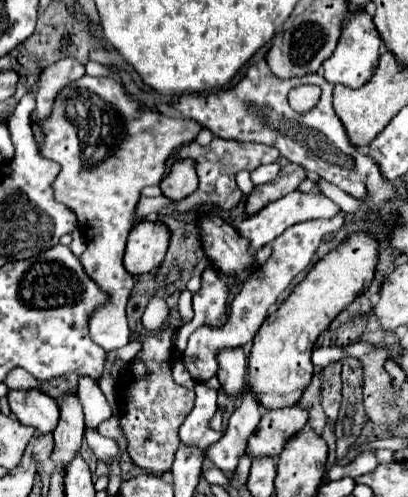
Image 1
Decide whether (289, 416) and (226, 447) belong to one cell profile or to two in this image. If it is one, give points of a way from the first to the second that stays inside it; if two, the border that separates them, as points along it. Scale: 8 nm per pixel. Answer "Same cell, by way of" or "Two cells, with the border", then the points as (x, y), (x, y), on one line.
Two cells, with the border (246, 452), (249, 436), (252, 435), (253, 430), (257, 428), (257, 424), (260, 422), (261, 416)

